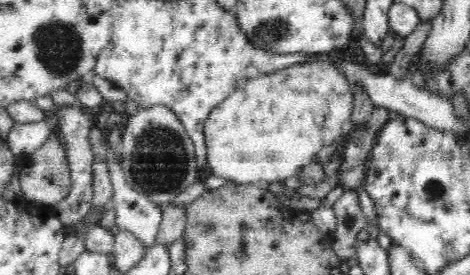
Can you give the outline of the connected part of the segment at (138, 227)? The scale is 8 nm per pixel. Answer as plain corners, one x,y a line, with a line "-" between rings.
108,149
107,153
109,154
107,164
110,166
110,176
114,184
110,204
113,204
115,209
115,222
120,230
132,231
151,247
163,218
162,208
146,201
146,198
136,194
128,186
120,162
116,162
112,150

